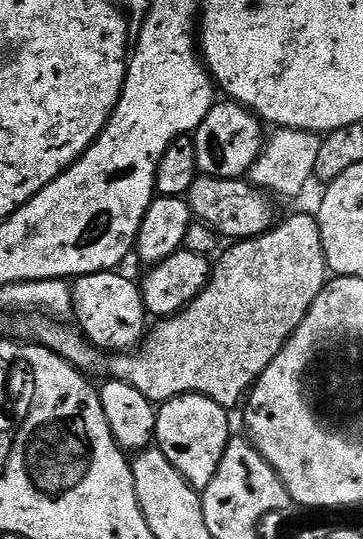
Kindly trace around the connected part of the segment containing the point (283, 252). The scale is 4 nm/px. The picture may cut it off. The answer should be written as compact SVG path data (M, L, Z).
M296 214L293 218L288 218L279 224L267 230L265 234L259 234L257 238L246 238L236 240L231 243L232 246L224 255L219 255L220 263L217 261L212 267L212 277L209 278L206 288L197 296L193 302L185 306L183 310L172 315L170 318L157 321L147 331L146 337L141 341L139 347L131 353L116 352L104 362L104 370L108 373L109 379L117 382L129 382L134 388L138 388L138 392L142 392L142 396L149 398L154 404L169 402L172 398L176 398L180 394L201 394L210 400L214 400L220 406L232 408L236 401L243 399L245 395L251 391L252 386L262 376L262 372L266 372L266 364L270 364L270 360L274 360L274 356L278 356L278 352L288 342L288 338L298 328L298 324L302 324L302 320L306 316L306 312L310 308L310 304L314 304L314 300L318 300L318 292L322 292L325 282L329 281L330 271L328 261L324 255L322 248L322 236L320 235L320 226L317 224L315 217L309 214Z

